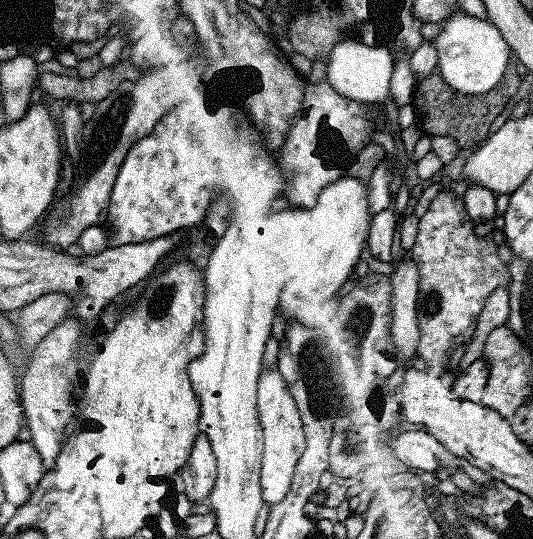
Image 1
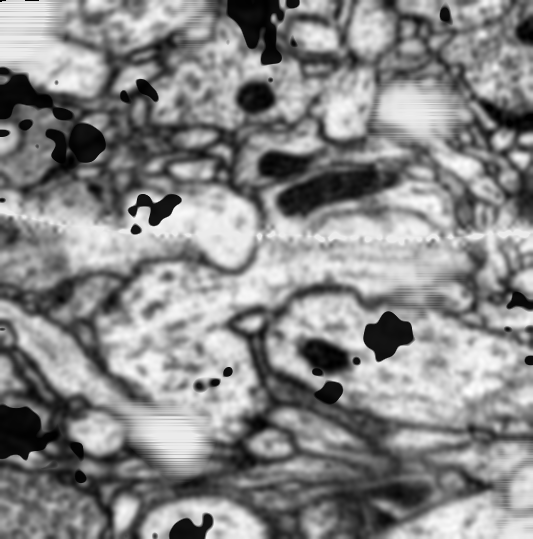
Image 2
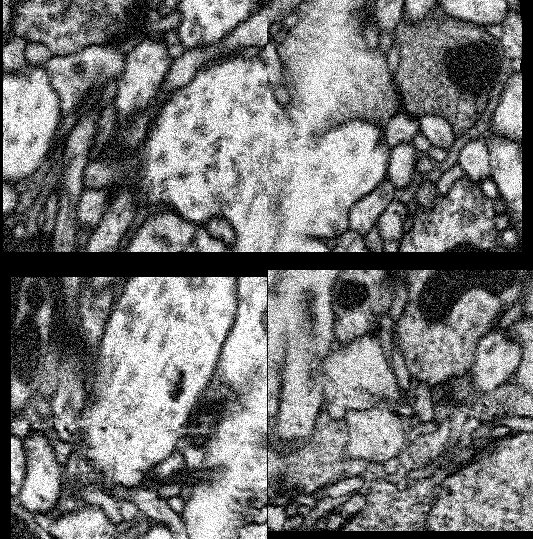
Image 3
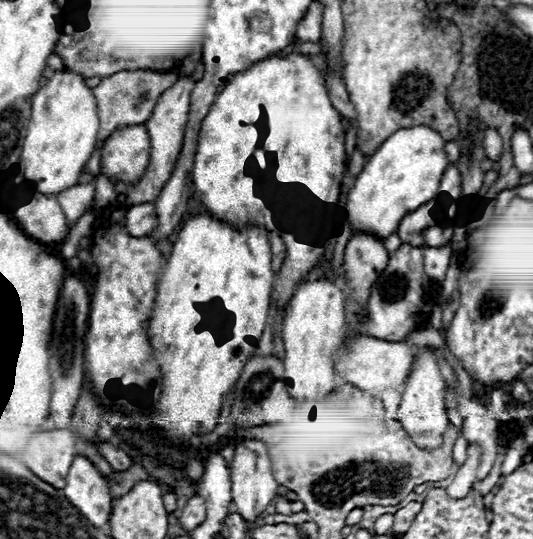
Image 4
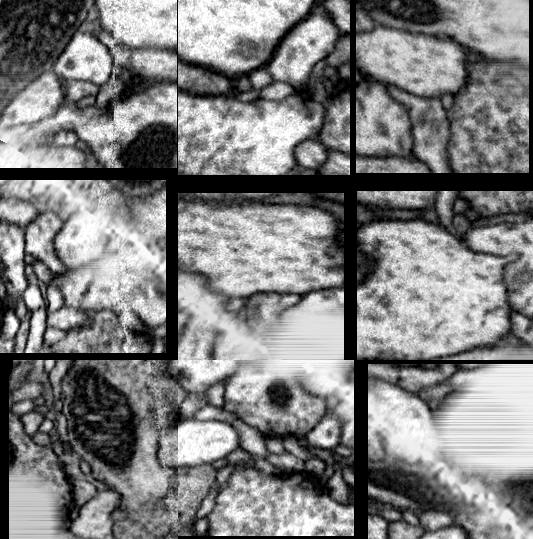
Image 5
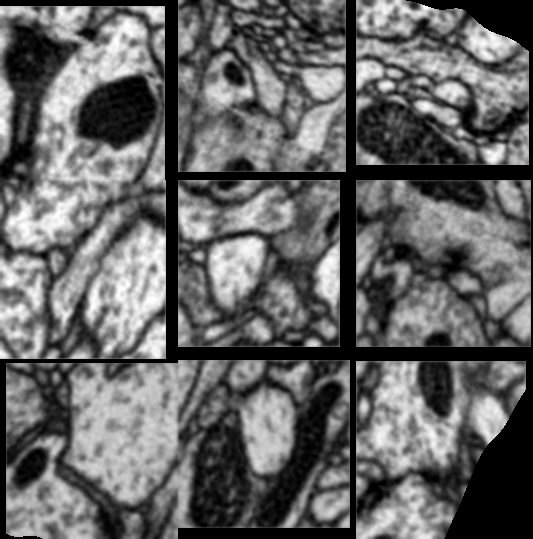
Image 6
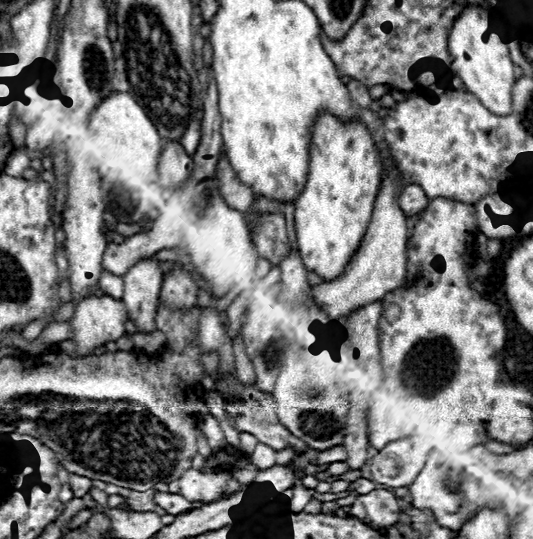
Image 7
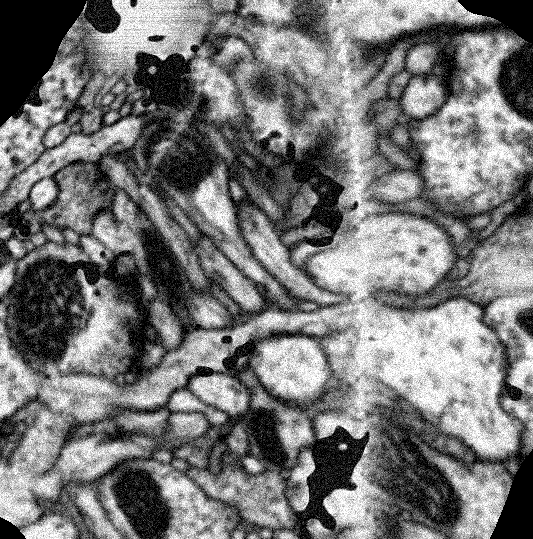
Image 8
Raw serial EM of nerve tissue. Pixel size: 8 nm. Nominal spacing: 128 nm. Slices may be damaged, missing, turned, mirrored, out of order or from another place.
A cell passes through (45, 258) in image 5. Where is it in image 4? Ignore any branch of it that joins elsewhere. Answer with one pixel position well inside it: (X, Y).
(194, 513)

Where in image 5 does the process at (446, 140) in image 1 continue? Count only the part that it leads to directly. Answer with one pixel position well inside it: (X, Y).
(431, 521)

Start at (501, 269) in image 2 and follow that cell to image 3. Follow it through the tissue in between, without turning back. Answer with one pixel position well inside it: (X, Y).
(260, 475)

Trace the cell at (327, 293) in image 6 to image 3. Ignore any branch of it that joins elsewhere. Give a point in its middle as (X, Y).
(376, 434)

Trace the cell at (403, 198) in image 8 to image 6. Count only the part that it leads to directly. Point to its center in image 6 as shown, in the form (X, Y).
(57, 261)

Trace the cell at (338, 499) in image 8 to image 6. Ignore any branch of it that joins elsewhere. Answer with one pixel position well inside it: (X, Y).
(268, 422)

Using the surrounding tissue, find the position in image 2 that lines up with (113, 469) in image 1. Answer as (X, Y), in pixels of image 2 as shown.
(497, 388)

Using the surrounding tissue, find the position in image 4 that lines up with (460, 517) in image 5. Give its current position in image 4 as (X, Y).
(497, 121)

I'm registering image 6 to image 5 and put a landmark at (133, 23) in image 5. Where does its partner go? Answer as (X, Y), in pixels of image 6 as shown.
(16, 26)

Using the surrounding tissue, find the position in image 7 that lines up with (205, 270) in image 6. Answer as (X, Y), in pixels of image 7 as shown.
(263, 267)

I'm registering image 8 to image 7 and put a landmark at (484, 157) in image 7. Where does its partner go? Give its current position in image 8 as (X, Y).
(470, 122)

